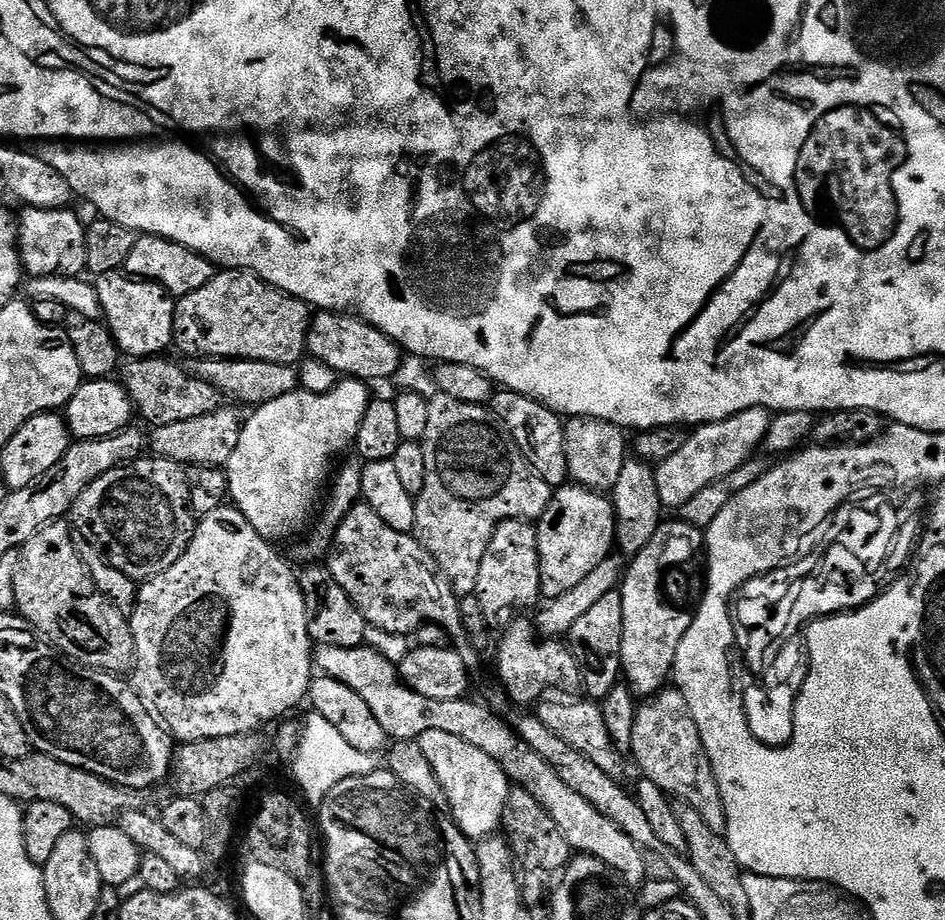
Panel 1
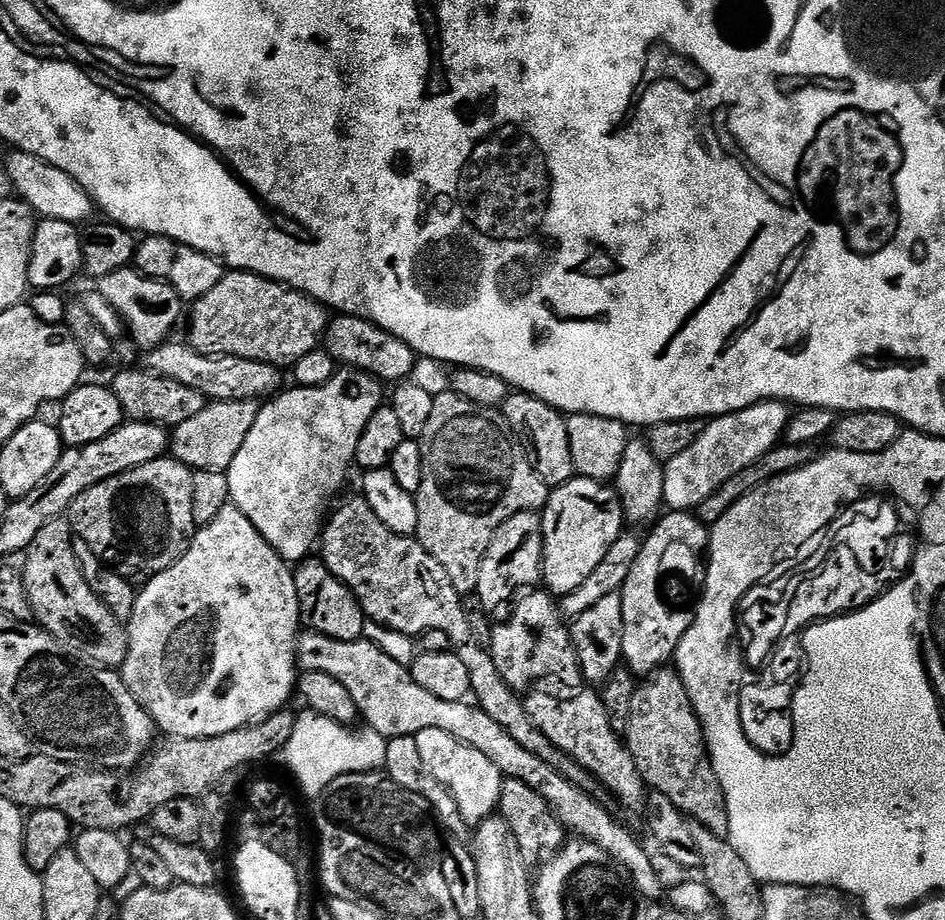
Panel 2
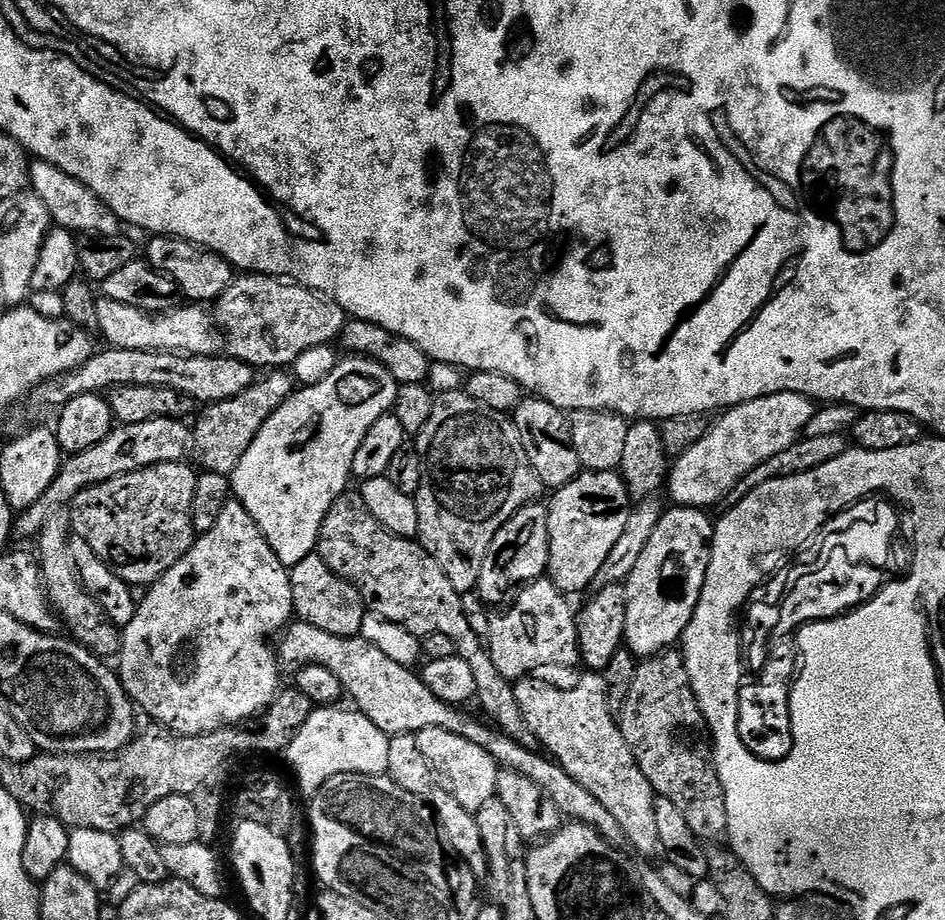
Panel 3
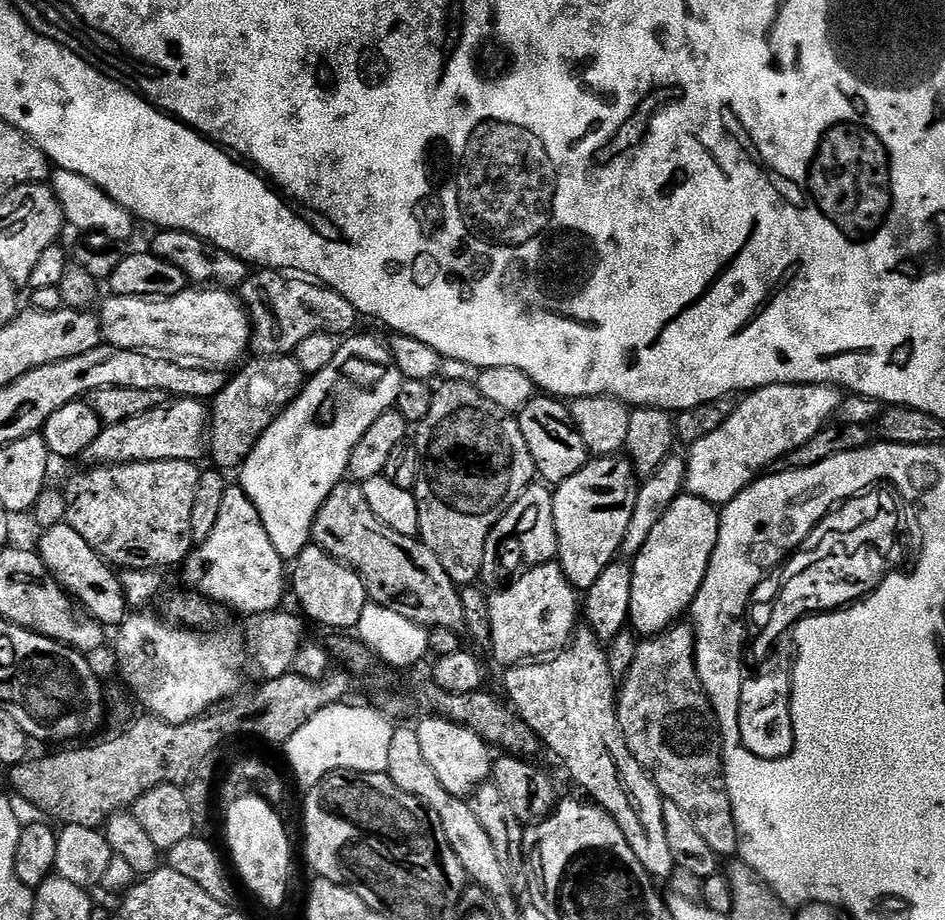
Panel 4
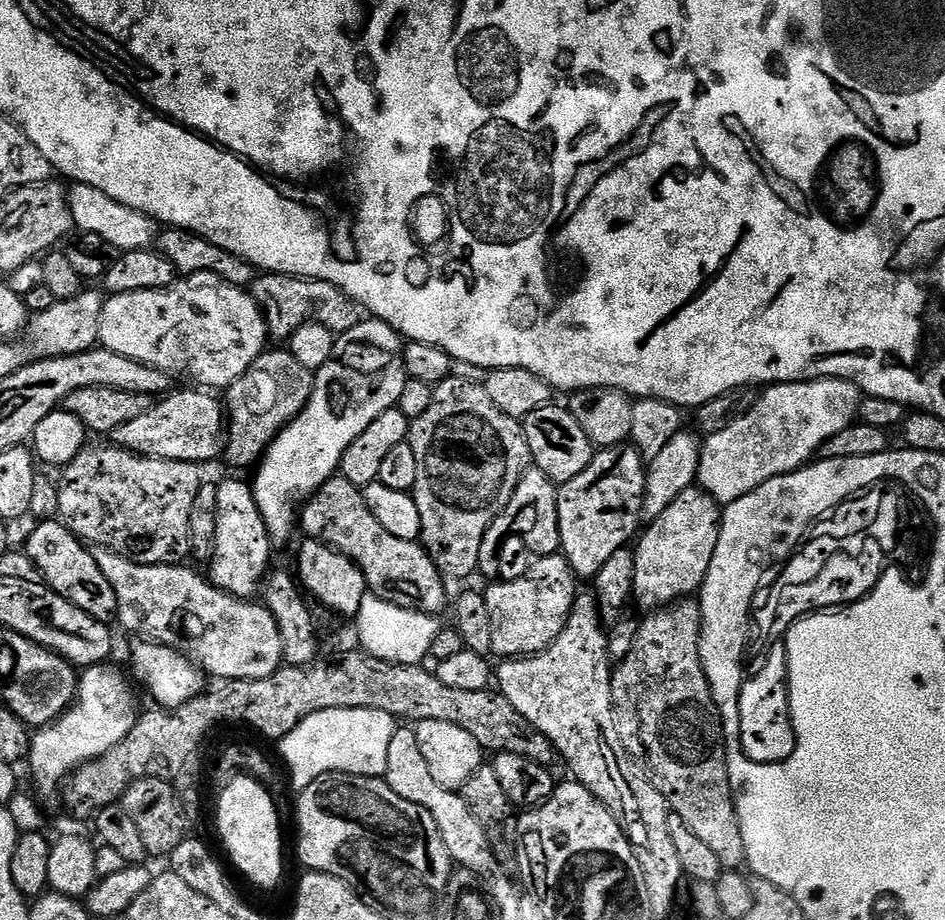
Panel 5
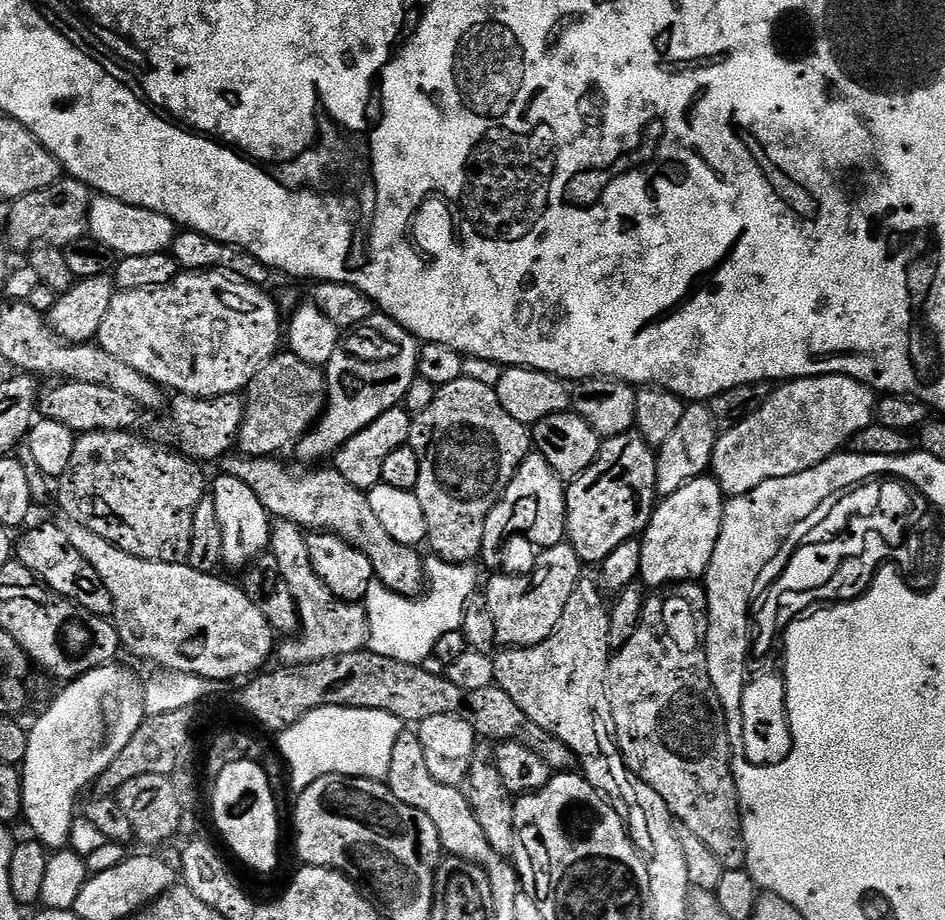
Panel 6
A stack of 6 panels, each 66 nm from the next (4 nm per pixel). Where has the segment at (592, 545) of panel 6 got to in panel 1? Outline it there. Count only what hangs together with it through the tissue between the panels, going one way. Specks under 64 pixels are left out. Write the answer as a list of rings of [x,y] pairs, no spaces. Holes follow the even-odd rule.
[[[565,486],[555,489],[552,501],[546,506],[536,524],[536,545],[540,559],[540,595],[553,600],[558,594],[566,594],[573,586],[578,586],[586,574],[592,573],[598,562],[613,555],[616,543],[616,511],[611,499],[605,493],[595,492],[579,486]]]

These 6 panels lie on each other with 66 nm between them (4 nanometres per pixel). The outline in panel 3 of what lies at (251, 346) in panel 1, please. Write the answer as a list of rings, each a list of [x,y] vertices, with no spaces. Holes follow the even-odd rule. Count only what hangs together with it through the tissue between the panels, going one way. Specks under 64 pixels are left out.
[[[240,274],[214,301],[214,319],[226,341],[227,355],[252,365],[256,370],[284,370],[295,362],[298,354],[310,350],[310,346],[322,346],[339,341],[346,323],[346,313],[342,306],[338,306],[338,302],[319,292],[313,292],[303,284],[289,282],[278,276]]]

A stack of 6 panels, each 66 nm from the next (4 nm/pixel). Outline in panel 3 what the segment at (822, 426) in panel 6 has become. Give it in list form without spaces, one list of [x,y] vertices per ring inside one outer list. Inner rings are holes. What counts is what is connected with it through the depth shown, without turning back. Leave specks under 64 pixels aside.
[[[779,392],[762,398],[754,398],[750,402],[742,402],[736,408],[729,408],[719,417],[720,421],[713,423],[705,434],[686,454],[675,457],[671,461],[668,479],[666,481],[666,492],[672,495],[671,503],[681,508],[698,508],[701,510],[712,510],[719,500],[725,501],[734,486],[750,470],[762,466],[774,454],[782,454],[782,450],[790,450],[794,442],[804,435],[806,426],[814,418],[817,405],[809,396],[794,394],[793,392]]]

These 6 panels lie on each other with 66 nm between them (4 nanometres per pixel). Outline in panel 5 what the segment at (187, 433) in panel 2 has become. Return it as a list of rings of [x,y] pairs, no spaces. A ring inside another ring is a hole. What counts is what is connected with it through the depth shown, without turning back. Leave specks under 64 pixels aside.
[[[266,350],[262,355],[256,359],[252,364],[252,368],[250,370],[246,370],[246,374],[242,374],[242,378],[238,378],[230,387],[226,390],[226,396],[228,396],[228,400],[226,399],[226,439],[224,441],[224,451],[222,453],[223,463],[228,463],[232,468],[248,468],[251,469],[253,466],[259,465],[260,457],[267,452],[268,447],[272,445],[274,442],[274,438],[276,435],[284,429],[289,422],[296,417],[296,415],[301,412],[306,406],[306,402],[310,398],[310,394],[312,393],[312,381],[314,379],[313,369],[307,368],[306,366],[302,366],[302,362],[298,362],[298,358],[294,358],[292,356],[291,351],[284,350],[284,352],[272,352],[272,350]]]

